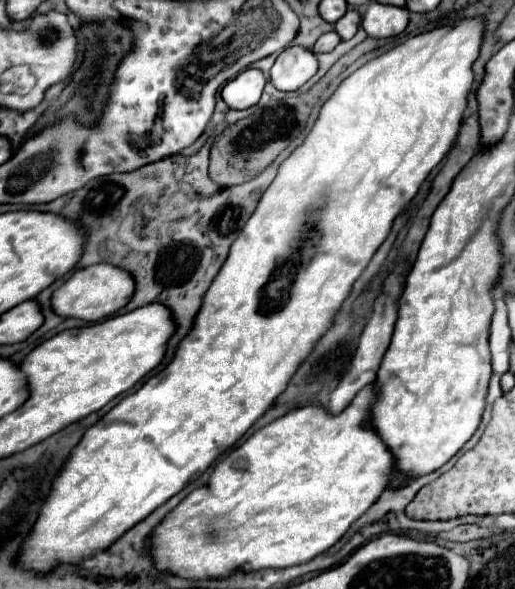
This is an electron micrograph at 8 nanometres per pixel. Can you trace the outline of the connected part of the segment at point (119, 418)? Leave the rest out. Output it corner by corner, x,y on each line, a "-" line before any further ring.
469,17
469,19
461,19
455,23
443,25
443,27
435,27
431,31
409,37
405,43
367,61
363,67
359,67
355,73
351,73
347,79
341,81
341,85
335,89
335,93
323,103
319,117
317,117
315,125
311,127
309,135
305,137
305,141
281,163
277,177
267,187
267,191
261,195
257,209
249,217
249,221
243,227
243,231
239,233
239,237
233,241
227,261
223,263
223,269
219,269
219,273
215,275
215,281
209,285
207,295
203,297
203,305
201,305
199,313
195,315
195,325
191,327
191,333
187,333
187,337
183,337
183,341
179,341
171,363
167,363
163,367
163,371
159,371
157,375
149,377
141,385
139,391
127,395
101,421
97,421
93,427
89,427
85,431
83,439
79,441
79,445
73,449
69,461
65,463
65,467
53,481
51,493
39,513
35,527
31,529
31,535
25,539
25,545
21,549
23,555
19,561
23,567
35,569
35,571
47,571
47,569
53,569
55,565
59,565
59,561
61,563
81,563
83,559
89,559
89,557
97,555
99,551
105,551
127,529
131,529
139,521
143,521
151,511
155,511
167,499
177,495
187,483
201,477
207,471
207,467
221,453
225,453
229,447
233,447
247,433
247,429
275,403
275,399
285,391
287,383
291,381
291,377
295,375
299,365
309,357
309,353
313,351
317,341
331,329
335,315
339,313
343,301
351,293
353,283
365,271
365,267
369,265
369,261
375,255
375,251
379,249
379,245
387,239
395,217
405,211
405,207
417,195
417,191
419,191
421,183
425,181
425,177
429,175
429,171
433,167
437,167
439,161
451,149
451,145
457,137
459,125
461,125
463,111
467,107
467,95
473,85
473,77
475,77
473,63
479,57
483,31
485,31
483,17

